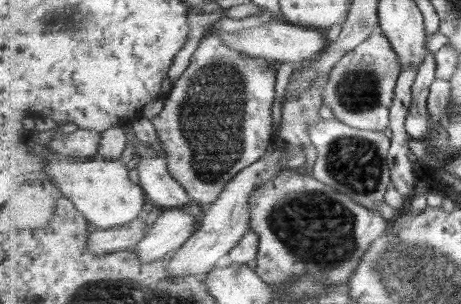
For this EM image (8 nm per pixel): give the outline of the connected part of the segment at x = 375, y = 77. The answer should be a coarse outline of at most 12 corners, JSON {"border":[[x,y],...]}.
{"border":[[373,34],[320,88],[335,119],[383,132],[402,69]]}

